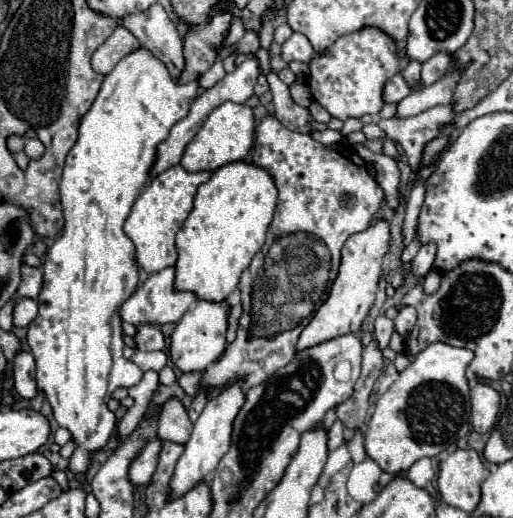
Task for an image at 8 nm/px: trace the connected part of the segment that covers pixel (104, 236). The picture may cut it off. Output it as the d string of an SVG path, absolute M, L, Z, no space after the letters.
M139 48L127 54L113 72L105 76L93 106L81 118L79 138L65 158L65 170L59 186L65 226L63 234L47 250L43 262L43 288L37 298L39 314L27 328L27 344L37 364L37 388L45 392L57 424L71 432L77 446L69 458L69 470L85 484L85 474L91 468L91 456L107 446L117 426L117 418L107 406L111 394L117 388L135 386L143 376L143 370L123 356L123 320L119 310L121 304L131 298L139 282L135 244L125 236L123 222L151 178L157 146L169 136L171 126L189 114L189 106L195 96L197 92L185 92L185 86L173 82L159 58L155 58L147 48Z

